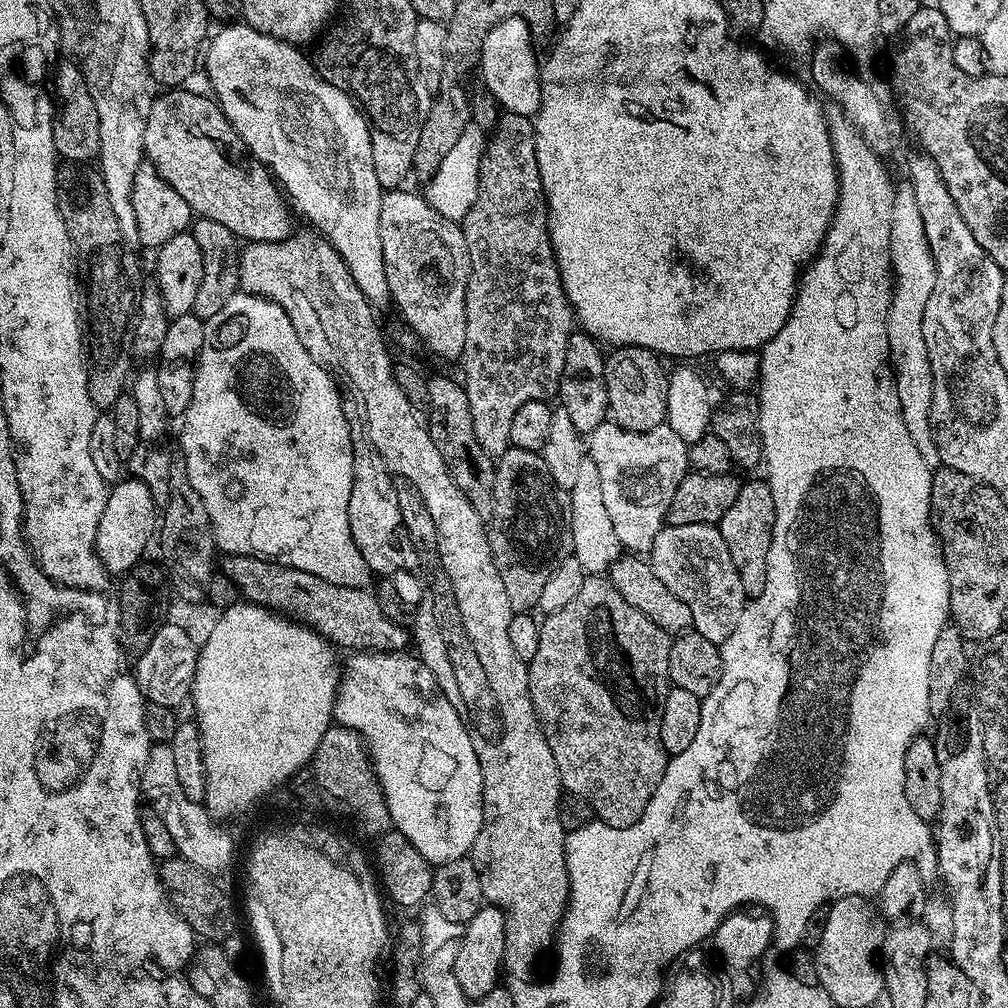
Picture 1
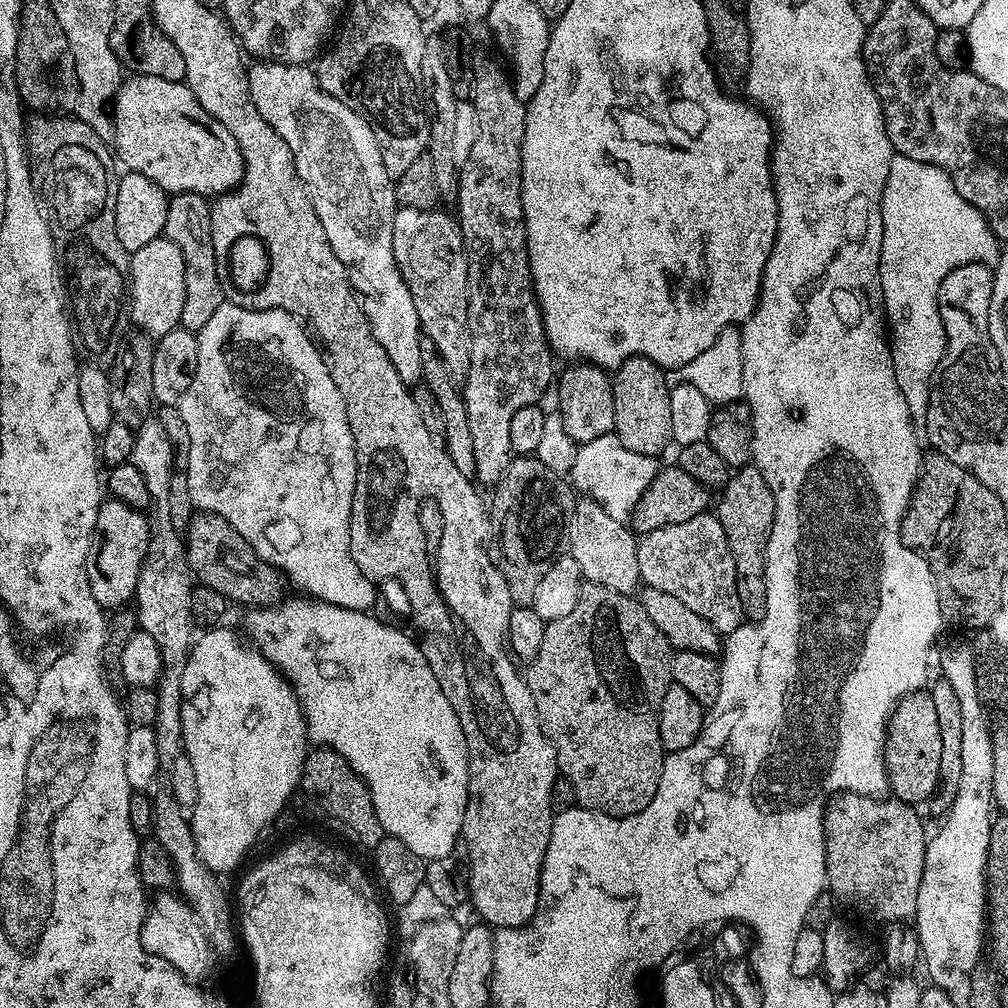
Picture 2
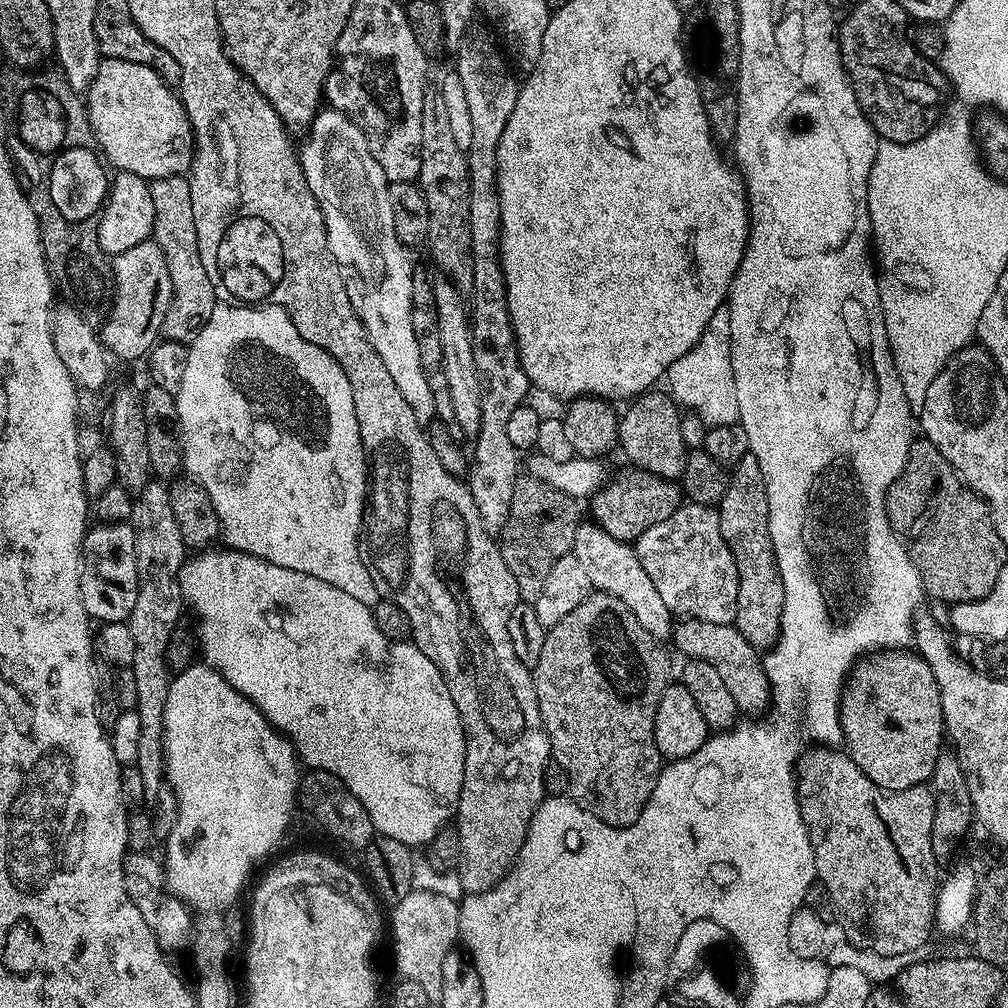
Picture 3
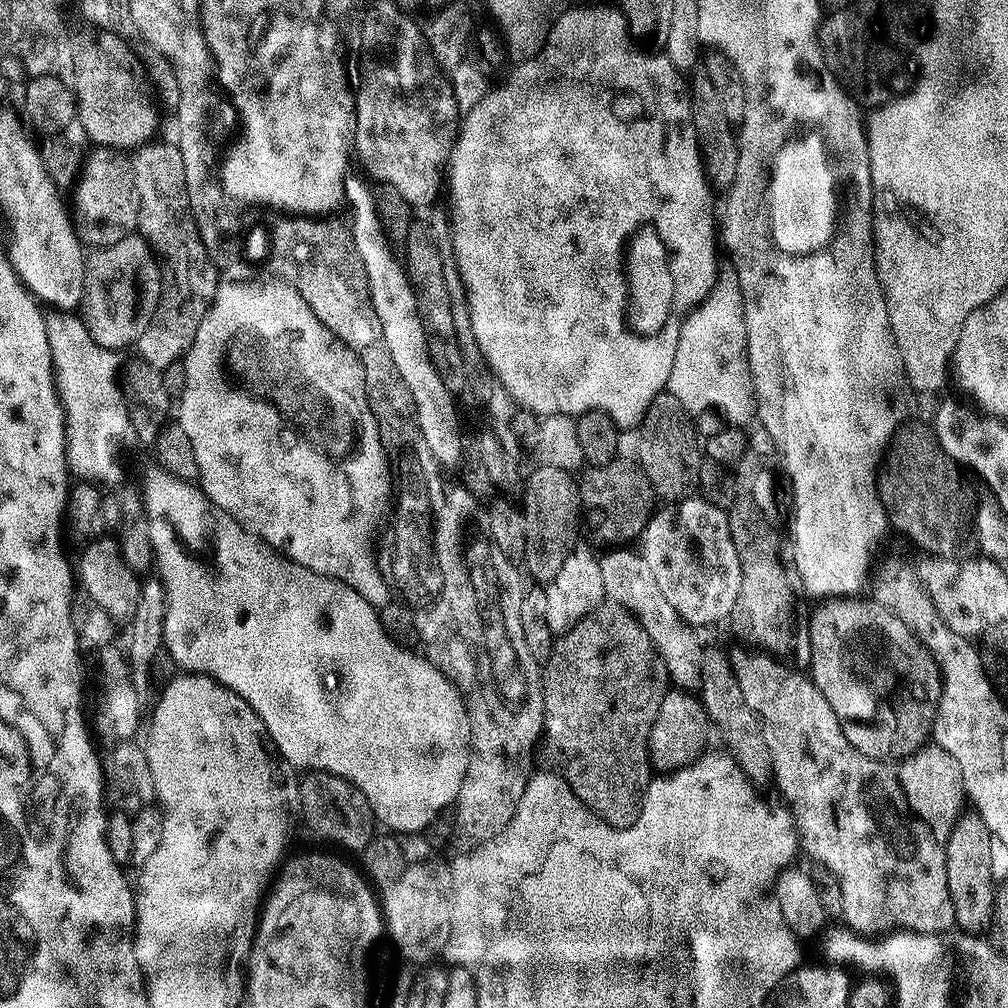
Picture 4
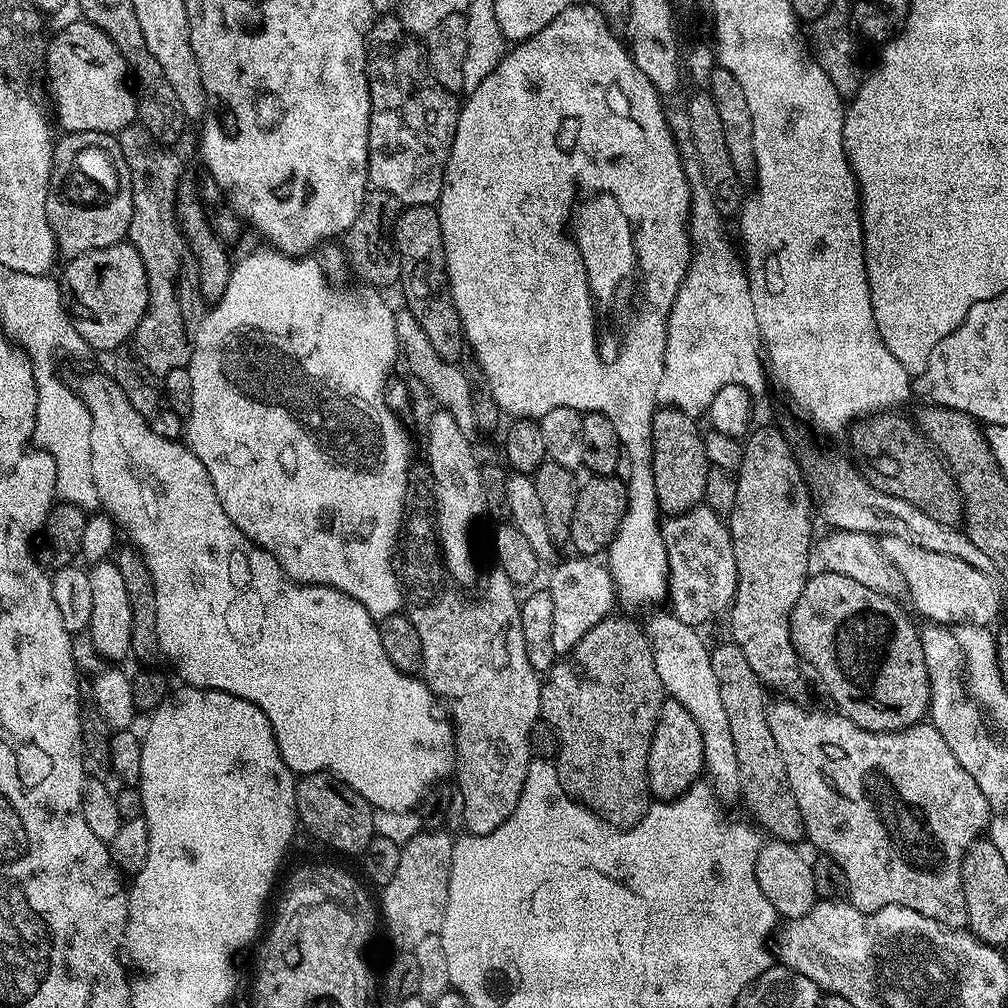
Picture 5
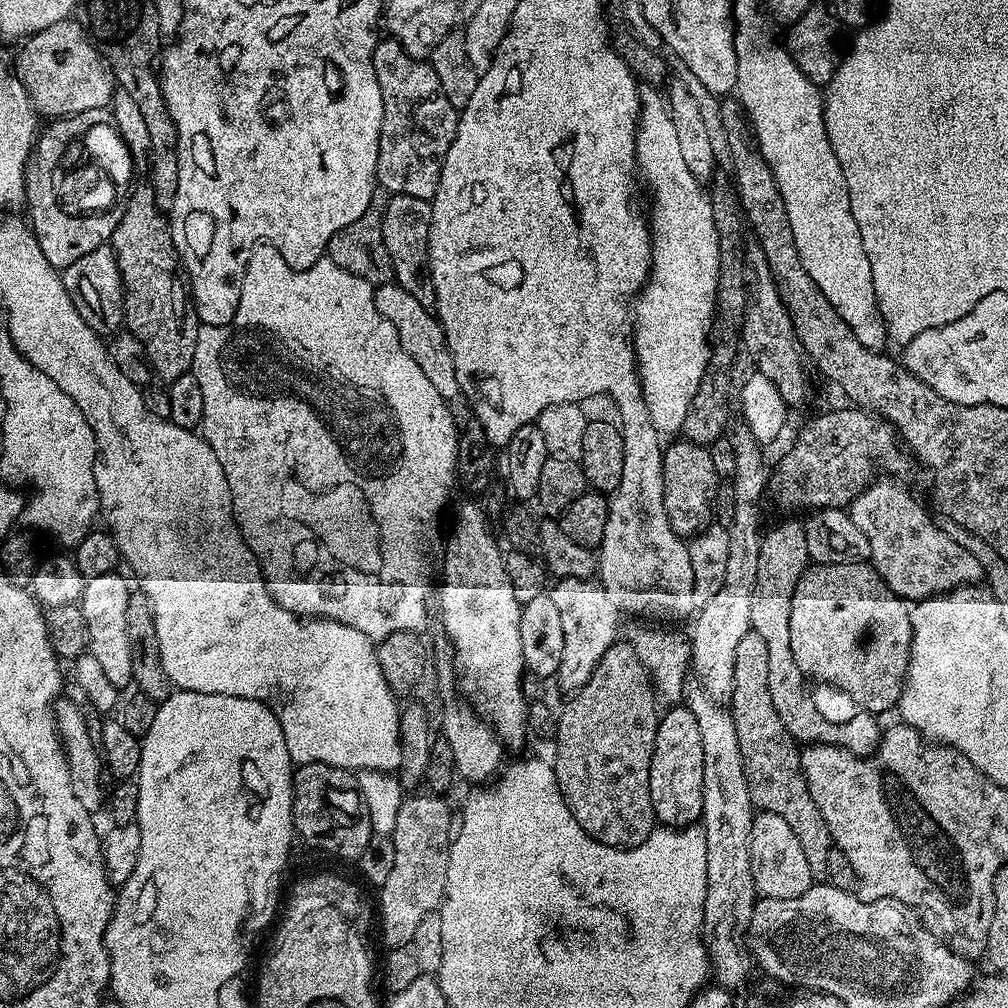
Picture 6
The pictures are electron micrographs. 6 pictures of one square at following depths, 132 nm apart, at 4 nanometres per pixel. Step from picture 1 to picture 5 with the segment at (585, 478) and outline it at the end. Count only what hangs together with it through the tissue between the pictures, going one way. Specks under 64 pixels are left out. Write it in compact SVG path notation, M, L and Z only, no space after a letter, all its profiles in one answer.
M660 611L664 612L650 617L648 624L643 625L654 658L654 670L658 670L658 678L665 693L682 706L686 706L690 718L694 718L694 723L698 726L698 734L702 734L706 776L712 785L712 791L721 801L739 801L741 795L738 754L734 751L730 722L727 721L726 710L722 707L722 692L718 690L718 678L714 675L709 645L704 645L697 629L673 616L671 611Z

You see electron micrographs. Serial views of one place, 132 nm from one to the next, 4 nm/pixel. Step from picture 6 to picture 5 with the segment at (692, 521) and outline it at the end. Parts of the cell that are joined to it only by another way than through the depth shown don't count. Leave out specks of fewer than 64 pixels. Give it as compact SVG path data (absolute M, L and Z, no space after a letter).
M657 407L652 419L652 473L656 501L665 517L677 516L697 507L706 490L706 474L710 467L704 449L702 428L682 410Z

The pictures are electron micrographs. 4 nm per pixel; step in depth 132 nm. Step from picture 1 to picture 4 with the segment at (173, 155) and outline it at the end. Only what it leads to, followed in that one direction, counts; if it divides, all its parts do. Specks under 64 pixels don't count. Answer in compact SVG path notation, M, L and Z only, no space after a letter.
M100 32L93 40L78 45L71 53L70 83L76 97L79 126L83 135L93 140L93 145L113 150L140 150L151 141L148 139L155 134L160 116L156 113L157 101L149 85L140 84L132 52L124 44L127 43L113 32Z

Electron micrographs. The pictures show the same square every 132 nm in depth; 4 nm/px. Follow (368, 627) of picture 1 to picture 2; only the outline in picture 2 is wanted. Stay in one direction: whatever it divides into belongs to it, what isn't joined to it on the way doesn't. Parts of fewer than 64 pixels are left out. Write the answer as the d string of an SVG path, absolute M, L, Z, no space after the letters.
M197 511L193 515L192 521L188 523L186 529L186 551L188 565L193 577L201 585L209 587L210 590L216 590L218 594L222 594L233 605L248 604L244 606L249 609L267 608L275 606L285 599L284 584L286 585L286 580L282 573L270 562L263 560L252 549L250 542L246 542L246 538L242 538L242 534L238 534L238 530L234 530L234 526L230 526L230 522L226 522L226 518L222 518L218 514Z

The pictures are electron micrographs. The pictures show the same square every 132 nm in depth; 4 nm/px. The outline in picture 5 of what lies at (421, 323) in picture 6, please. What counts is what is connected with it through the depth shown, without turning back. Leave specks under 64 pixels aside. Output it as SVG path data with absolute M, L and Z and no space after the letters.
M407 310L396 312L396 340L400 343L403 359L404 356L408 359L408 368L420 379L421 386L440 403L437 405L443 412L450 414L450 418L454 418L462 434L470 438L475 437L478 429L474 420L474 389L472 390L471 382L464 377L463 367L460 364L451 364L438 358L438 350L434 350L430 338L426 338L422 326L418 326L414 314Z

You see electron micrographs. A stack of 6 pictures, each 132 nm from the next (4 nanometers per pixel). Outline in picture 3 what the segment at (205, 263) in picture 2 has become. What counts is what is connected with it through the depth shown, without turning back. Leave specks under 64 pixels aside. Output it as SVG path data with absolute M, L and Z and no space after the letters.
M187 175L158 178L151 181L150 198L154 198L154 226L151 239L166 258L166 270L170 270L172 301L170 310L162 322L161 337L176 346L187 346L210 322L210 314L216 309L218 297L216 285L210 282L206 266L202 266L202 254L198 254L198 230L194 230L194 206L190 202L190 186Z

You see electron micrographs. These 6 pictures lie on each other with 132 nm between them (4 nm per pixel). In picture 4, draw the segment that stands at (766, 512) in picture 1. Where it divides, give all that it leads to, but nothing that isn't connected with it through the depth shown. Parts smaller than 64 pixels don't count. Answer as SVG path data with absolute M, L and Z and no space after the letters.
M763 430L757 431L754 447L744 455L744 464L747 466L737 467L734 472L739 485L740 520L735 514L729 515L728 525L734 538L734 546L738 550L738 562L742 566L742 586L738 590L738 602L734 602L730 625L732 624L740 639L737 641L776 657L782 664L791 665L792 660L811 661L812 647L808 625L803 619L800 621L800 612L796 609L793 577L790 575L785 553L784 556L780 553L780 536L776 533L775 526L764 520L763 502L756 500L764 492L764 480L760 477L764 468L760 464L766 463L768 455L771 457L773 452L768 435Z

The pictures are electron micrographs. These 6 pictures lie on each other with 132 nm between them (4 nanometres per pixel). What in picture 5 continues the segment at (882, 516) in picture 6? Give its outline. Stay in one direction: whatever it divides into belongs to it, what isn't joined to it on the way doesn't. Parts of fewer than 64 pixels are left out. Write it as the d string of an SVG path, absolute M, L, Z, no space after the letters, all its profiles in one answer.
M897 536L883 537L879 545L885 558L902 574L907 599L912 599L913 606L928 619L925 621L936 626L964 626L969 622L976 626L988 626L999 614L997 581L992 576L982 574L982 570L974 570L974 566L950 554L922 550L922 546L914 546Z

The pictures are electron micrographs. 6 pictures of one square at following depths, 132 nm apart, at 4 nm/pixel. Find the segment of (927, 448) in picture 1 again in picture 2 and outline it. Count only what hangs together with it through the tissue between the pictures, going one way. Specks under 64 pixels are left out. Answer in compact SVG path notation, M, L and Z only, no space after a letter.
M893 155L880 209L880 292L884 296L886 335L892 350L894 378L898 378L906 406L910 406L916 436L924 442L928 438L926 410L932 375L942 362L948 341L944 319L938 310L938 290L950 270L967 264L991 265L1002 249L988 219L958 194L947 172L933 164Z

